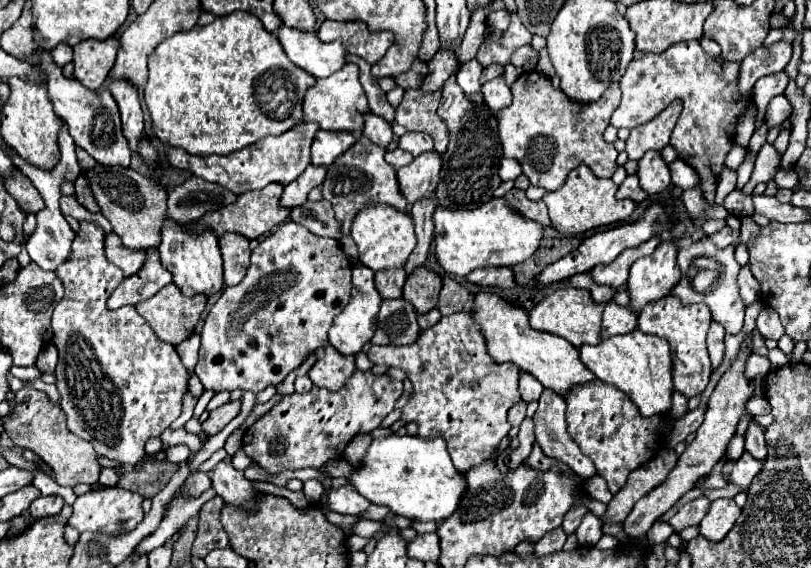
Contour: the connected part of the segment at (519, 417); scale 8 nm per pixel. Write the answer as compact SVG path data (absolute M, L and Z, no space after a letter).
M521 400L521 402L517 402L517 404L509 410L509 424L511 424L511 426L519 426L519 424L523 422L523 418L525 418L525 408L527 408L527 404Z

